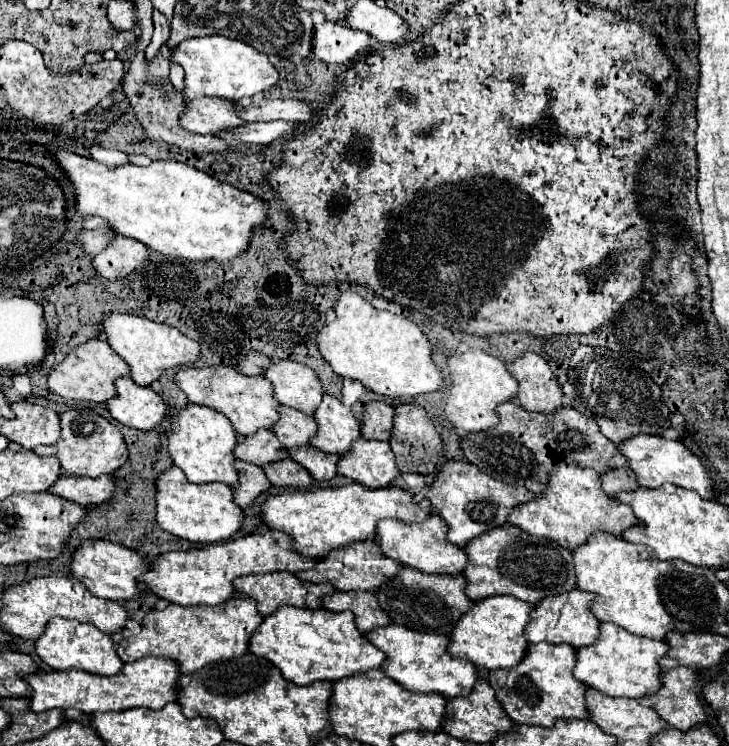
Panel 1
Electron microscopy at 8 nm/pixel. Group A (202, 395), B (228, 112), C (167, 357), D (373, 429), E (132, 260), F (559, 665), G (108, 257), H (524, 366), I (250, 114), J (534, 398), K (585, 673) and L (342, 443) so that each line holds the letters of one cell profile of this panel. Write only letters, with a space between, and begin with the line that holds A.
A
B
C
D
E G
F
H J
I
K
L

